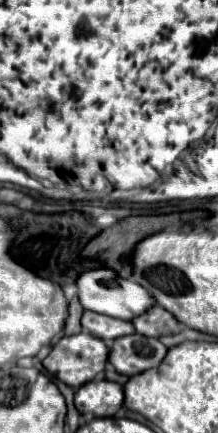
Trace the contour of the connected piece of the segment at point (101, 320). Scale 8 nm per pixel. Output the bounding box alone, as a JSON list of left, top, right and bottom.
[81,312,135,346]

